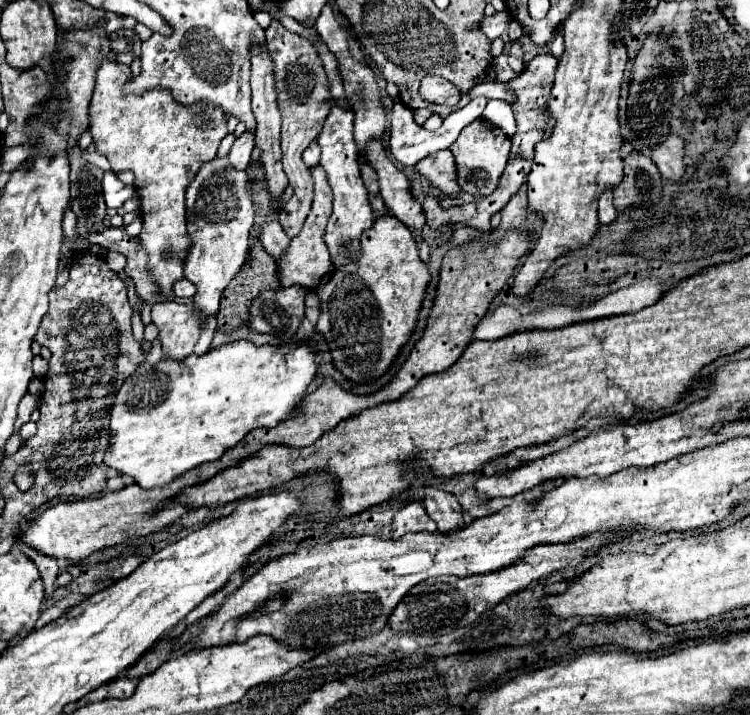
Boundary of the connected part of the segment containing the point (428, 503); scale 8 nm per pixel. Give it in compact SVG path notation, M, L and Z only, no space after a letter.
M425 487L423 497L427 515L437 523L437 531L455 531L463 527L461 505L453 493L445 493L435 487Z

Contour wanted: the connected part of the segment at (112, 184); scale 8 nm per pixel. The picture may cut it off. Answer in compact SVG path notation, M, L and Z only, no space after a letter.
M105 171L103 175L103 197L105 197L105 203L107 207L121 207L129 197L133 195L133 189L123 185L117 175L113 171Z

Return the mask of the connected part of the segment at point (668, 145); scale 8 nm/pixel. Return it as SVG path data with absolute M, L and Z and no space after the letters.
M671 133L665 135L665 139L661 143L657 143L657 147L653 147L651 159L659 167L659 171L665 179L679 181L685 171L683 139L677 135L671 135Z

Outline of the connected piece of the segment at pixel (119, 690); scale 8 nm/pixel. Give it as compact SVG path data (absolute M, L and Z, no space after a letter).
M117 679L111 683L111 689L109 689L109 697L129 697L135 689L135 683L129 681L129 679Z

